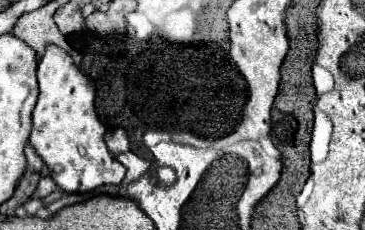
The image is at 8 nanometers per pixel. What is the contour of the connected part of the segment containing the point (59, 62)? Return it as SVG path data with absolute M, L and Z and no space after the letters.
M46 46L38 64L40 96L34 114L30 146L48 166L52 180L68 194L90 192L102 184L120 184L126 168L114 158L104 142L106 128L100 122L94 100L94 82L58 46Z

